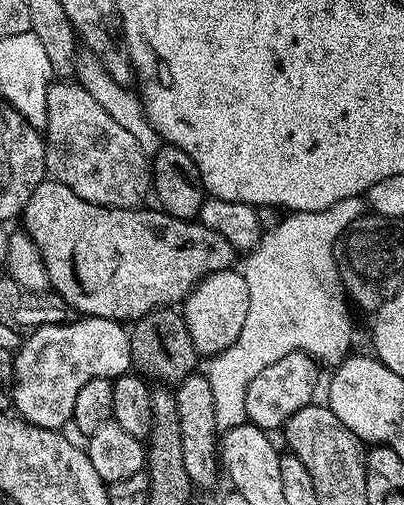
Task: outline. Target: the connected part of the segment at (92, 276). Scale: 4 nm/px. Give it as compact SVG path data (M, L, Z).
M51 179L38 183L24 208L22 229L38 243L38 251L42 251L51 292L57 293L77 314L134 323L150 311L183 302L208 274L233 268L237 250L218 231L210 231L210 227L196 219L183 221L159 207L148 208L112 209L74 195L66 183Z

